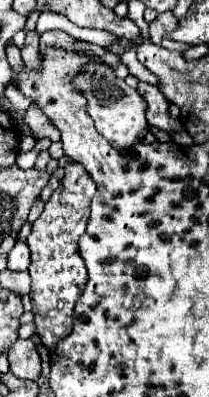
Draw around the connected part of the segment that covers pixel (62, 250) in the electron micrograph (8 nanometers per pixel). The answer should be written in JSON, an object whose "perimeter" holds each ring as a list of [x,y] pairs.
{"perimeter":[[[78,163],[66,167],[66,175],[60,181],[60,187],[50,195],[42,215],[34,221],[32,233],[26,239],[26,245],[32,253],[32,263],[28,267],[32,277],[32,313],[36,335],[48,349],[54,349],[56,343],[66,337],[72,329],[72,309],[76,299],[82,295],[82,289],[88,281],[86,265],[78,255],[78,237],[86,229],[90,215],[90,199],[96,193],[94,179]]]}

